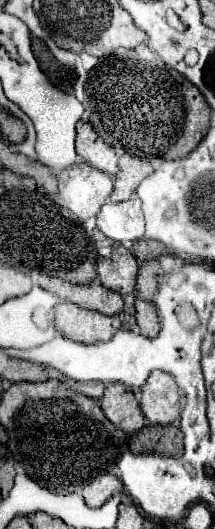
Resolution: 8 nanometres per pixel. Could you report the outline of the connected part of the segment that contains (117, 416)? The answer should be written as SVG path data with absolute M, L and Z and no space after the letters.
M124 383L106 385L102 397L102 411L116 427L128 433L140 431L146 425L146 417L140 409L138 399L134 397L132 389L128 389Z

